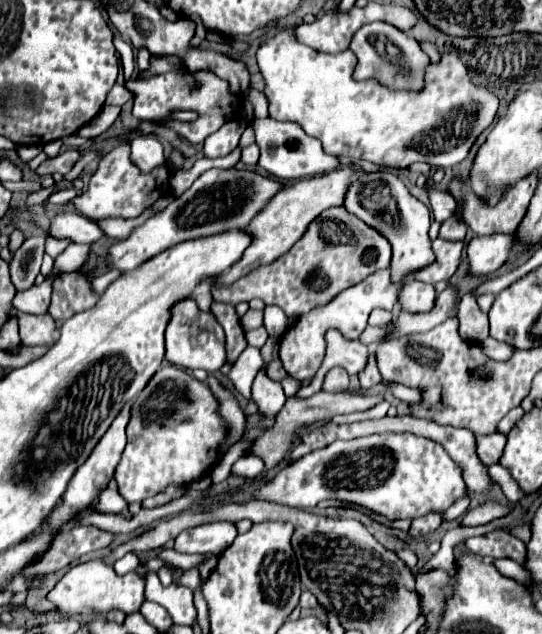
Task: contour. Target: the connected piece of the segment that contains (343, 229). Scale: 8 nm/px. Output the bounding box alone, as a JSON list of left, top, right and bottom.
[212,205,392,317]

